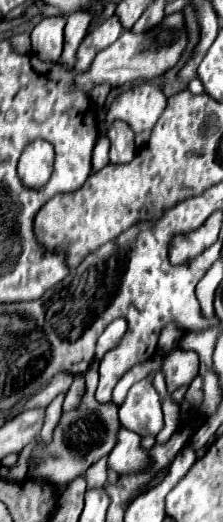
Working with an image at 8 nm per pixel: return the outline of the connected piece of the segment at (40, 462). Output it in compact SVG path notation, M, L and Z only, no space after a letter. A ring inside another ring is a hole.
M90 393L84 395L78 409L68 411L62 415L60 423L54 429L54 439L50 445L38 443L32 451L32 457L36 457L36 471L32 473L34 479L46 479L56 485L68 485L72 479L80 477L92 463L106 457L114 445L120 431L118 421L118 405L114 401L110 403L98 403Z

